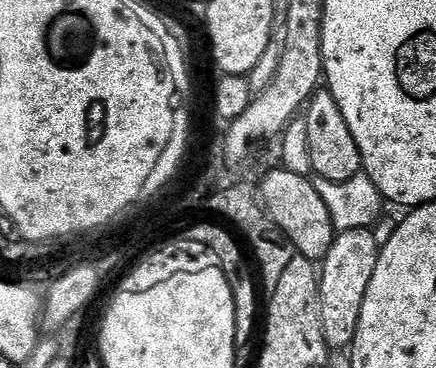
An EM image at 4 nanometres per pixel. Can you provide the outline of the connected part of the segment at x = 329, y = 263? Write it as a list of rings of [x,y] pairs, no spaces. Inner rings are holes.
[[[354,228],[339,232],[330,245],[330,253],[326,253],[322,260],[318,271],[320,316],[322,333],[329,348],[351,348],[358,329],[358,317],[362,315],[362,301],[366,301],[366,289],[370,289],[370,277],[374,277],[380,249],[369,228]]]

